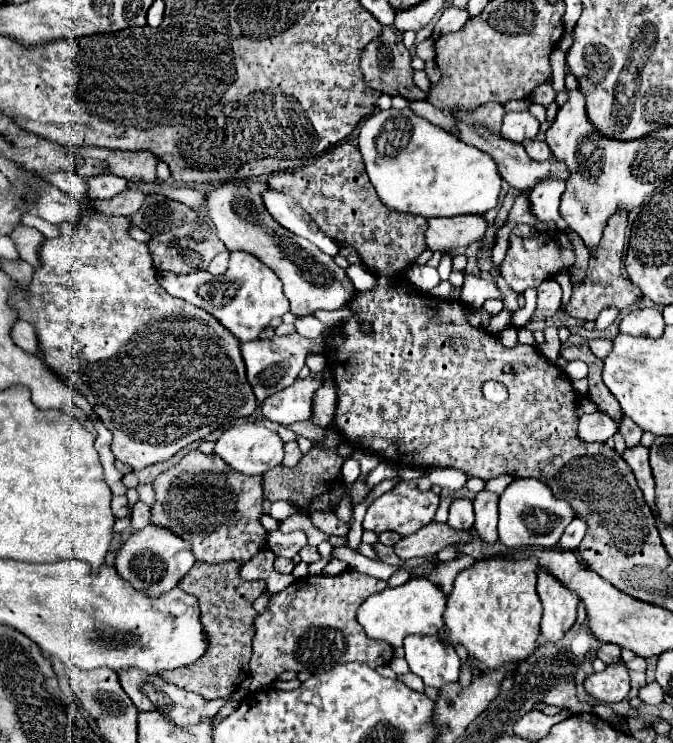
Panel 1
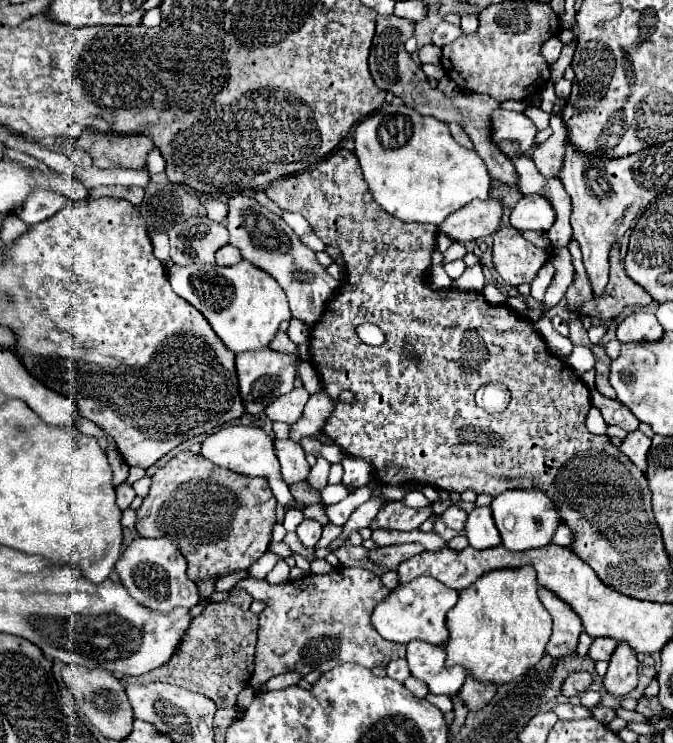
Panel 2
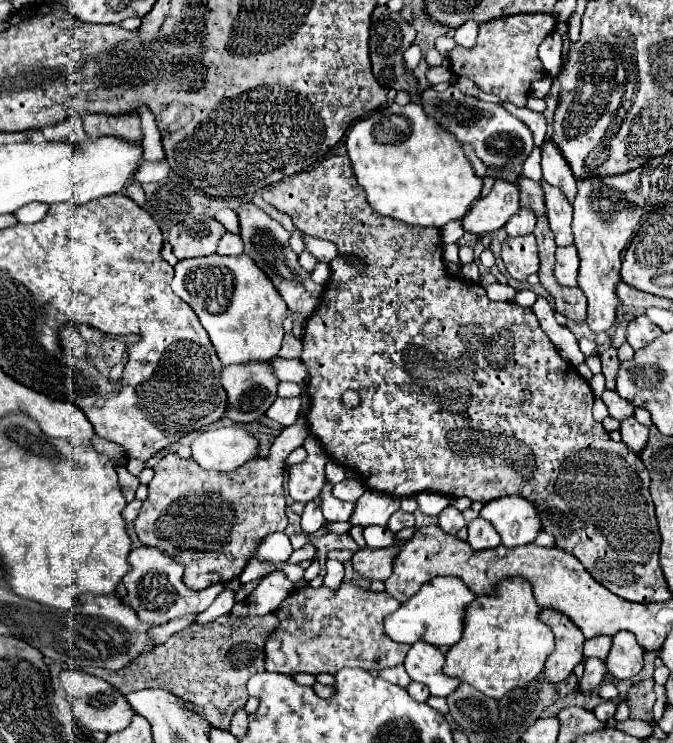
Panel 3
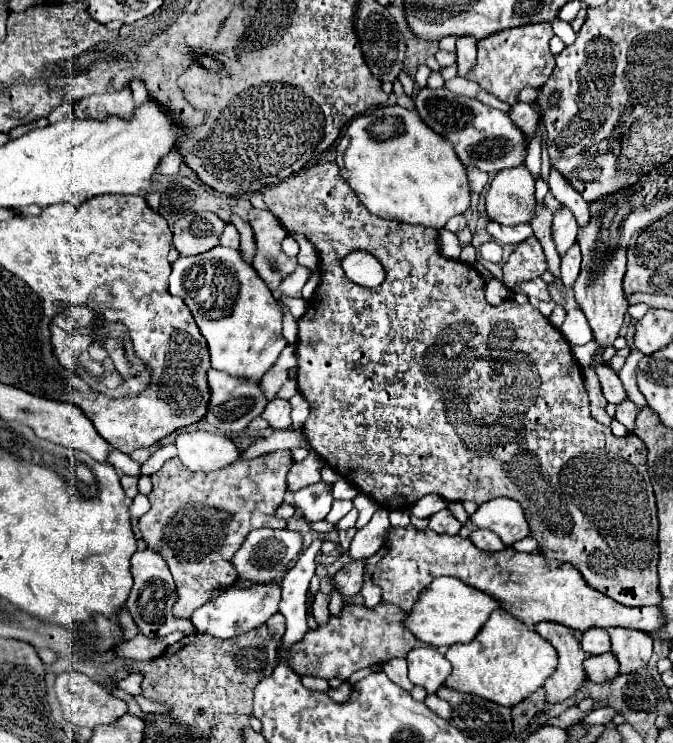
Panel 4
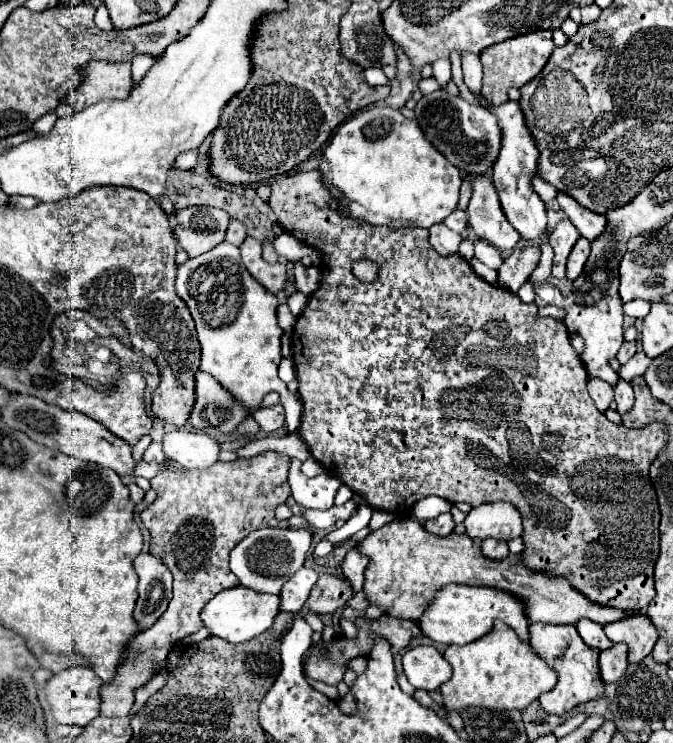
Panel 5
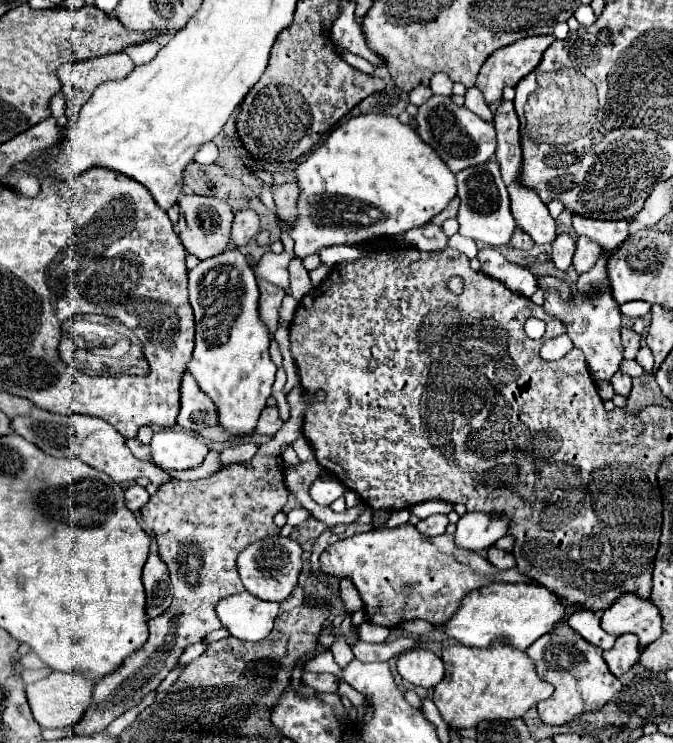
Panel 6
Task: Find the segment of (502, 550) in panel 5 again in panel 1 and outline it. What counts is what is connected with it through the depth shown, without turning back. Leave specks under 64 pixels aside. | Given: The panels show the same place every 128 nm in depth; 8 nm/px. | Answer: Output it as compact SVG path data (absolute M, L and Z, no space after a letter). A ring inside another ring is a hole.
M482 490L480 494L476 494L474 498L474 530L478 534L478 538L484 544L496 544L498 542L498 496L492 492Z

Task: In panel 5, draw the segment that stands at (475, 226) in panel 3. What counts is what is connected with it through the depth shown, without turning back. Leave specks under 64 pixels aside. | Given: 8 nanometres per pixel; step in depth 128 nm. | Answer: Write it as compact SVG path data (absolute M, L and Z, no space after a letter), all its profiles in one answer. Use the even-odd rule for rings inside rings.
M504 102L500 106L485 107L488 112L492 112L498 118L498 126L502 132L502 146L500 154L492 166L492 180L500 192L500 204L504 208L504 214L508 222L522 234L524 240L538 240L546 234L546 224L548 224L548 214L546 206L532 188L532 178L536 172L536 146L532 144L532 136L524 124L522 110L518 102Z

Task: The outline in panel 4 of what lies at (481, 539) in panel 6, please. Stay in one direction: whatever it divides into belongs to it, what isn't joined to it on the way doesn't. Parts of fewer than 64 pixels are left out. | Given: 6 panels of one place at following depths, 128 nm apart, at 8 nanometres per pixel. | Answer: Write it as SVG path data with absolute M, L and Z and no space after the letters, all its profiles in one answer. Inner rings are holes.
M496 498L484 502L470 516L470 522L476 528L496 532L506 546L512 546L516 540L522 540L530 534L524 512L512 498Z

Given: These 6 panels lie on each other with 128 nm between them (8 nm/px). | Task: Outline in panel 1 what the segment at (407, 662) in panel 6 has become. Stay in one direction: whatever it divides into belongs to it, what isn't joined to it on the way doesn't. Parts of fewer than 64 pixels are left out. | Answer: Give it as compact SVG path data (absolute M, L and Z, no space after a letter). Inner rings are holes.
M408 636L404 640L406 662L410 670L424 680L426 686L444 688L458 682L460 658L454 648L440 642L438 636Z

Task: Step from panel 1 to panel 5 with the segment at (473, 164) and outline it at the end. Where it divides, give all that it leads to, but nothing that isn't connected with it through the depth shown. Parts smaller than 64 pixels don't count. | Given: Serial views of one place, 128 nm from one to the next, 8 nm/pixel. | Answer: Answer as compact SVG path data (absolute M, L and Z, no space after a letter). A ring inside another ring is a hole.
M386 106L368 108L342 122L336 128L334 138L326 144L322 152L320 172L328 194L338 202L340 214L364 220L368 224L388 224L398 228L430 228L432 224L442 222L448 214L454 212L462 184L460 170L454 164L450 164L444 156L440 156L436 148L432 148L432 144L420 132L418 122L408 120L398 110Z

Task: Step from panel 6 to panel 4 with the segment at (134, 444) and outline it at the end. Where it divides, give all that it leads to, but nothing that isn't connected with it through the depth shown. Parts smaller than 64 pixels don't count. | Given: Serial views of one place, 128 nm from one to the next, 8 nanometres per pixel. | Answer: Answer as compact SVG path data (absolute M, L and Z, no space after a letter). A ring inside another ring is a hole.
M168 444L166 446L160 446L156 452L152 452L150 454L150 458L142 464L142 474L146 474L146 476L150 476L152 472L156 472L168 458L172 458L172 456L176 456L176 448L174 445Z

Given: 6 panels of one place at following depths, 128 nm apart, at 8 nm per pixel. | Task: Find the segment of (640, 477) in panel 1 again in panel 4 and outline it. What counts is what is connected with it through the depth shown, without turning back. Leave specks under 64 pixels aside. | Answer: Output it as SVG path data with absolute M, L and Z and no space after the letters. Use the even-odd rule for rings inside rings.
M624 398L616 406L616 420L622 422L628 428L628 432L632 432L632 424L636 420L636 414L638 414L638 408L636 408L636 404L630 398Z

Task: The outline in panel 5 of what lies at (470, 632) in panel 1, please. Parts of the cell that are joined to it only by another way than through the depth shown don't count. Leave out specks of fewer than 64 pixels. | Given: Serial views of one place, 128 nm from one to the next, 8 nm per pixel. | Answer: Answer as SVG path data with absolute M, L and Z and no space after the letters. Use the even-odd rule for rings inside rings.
M496 622L494 630L484 638L466 646L448 646L444 658L452 666L452 678L440 686L444 708L462 712L468 708L490 710L524 710L556 684L556 674L530 648L520 642L516 632L504 622Z

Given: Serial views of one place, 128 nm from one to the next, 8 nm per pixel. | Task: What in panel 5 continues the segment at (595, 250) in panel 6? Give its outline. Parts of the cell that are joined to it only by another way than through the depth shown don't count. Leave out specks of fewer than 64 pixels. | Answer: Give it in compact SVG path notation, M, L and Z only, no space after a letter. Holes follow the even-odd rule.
M578 238L578 242L574 244L568 256L568 264L566 264L566 274L570 280L576 280L582 274L588 256L590 256L590 242L586 238Z

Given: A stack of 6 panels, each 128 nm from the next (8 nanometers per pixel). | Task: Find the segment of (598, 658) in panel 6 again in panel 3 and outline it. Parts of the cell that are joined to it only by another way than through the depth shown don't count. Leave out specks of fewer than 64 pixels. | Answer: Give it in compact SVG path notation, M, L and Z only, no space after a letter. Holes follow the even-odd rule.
M544 610L540 612L540 620L550 626L556 636L556 650L548 658L544 674L550 682L564 682L574 666L582 662L582 644L586 638L566 616L560 616L560 612Z

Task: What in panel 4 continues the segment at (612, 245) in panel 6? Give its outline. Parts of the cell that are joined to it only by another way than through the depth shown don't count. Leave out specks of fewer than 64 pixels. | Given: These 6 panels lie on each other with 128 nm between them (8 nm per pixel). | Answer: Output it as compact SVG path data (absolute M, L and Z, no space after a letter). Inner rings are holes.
M554 168L550 170L550 180L548 180L548 184L550 184L550 192L556 196L556 200L574 214L578 226L580 226L580 228L588 226L588 222L590 222L588 204L582 200L582 196L580 196Z

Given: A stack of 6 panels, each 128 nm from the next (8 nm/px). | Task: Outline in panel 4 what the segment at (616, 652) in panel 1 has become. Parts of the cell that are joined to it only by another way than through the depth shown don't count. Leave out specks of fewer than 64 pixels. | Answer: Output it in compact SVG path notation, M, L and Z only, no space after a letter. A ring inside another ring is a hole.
M588 628L582 632L582 648L588 654L604 654L610 650L610 636L606 630L600 628Z

